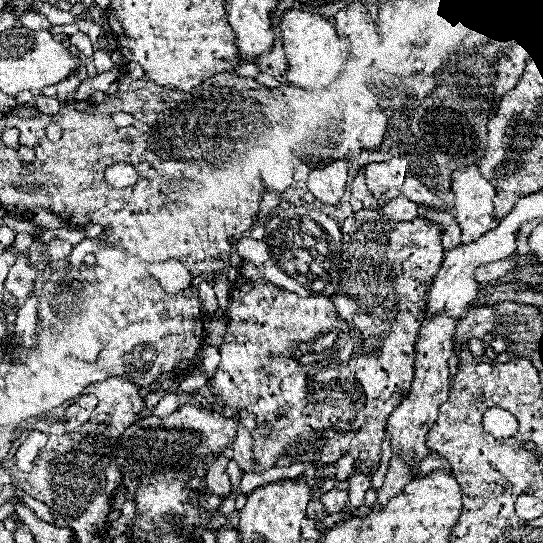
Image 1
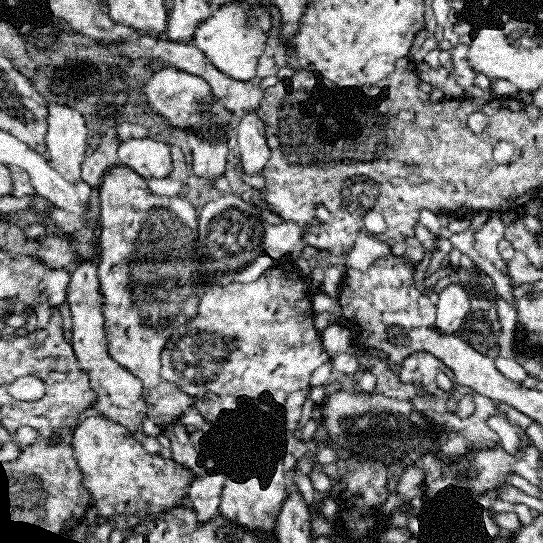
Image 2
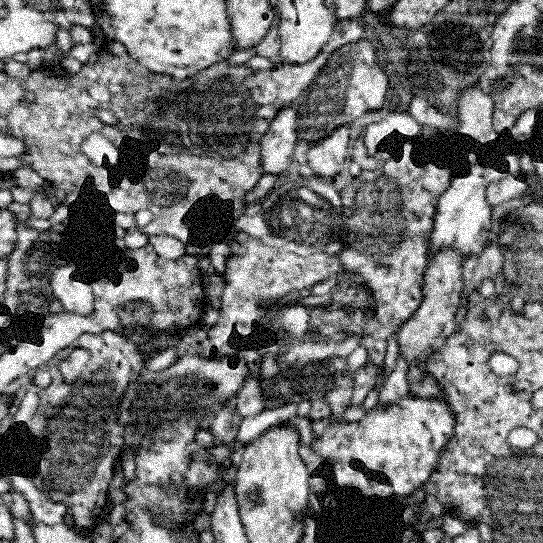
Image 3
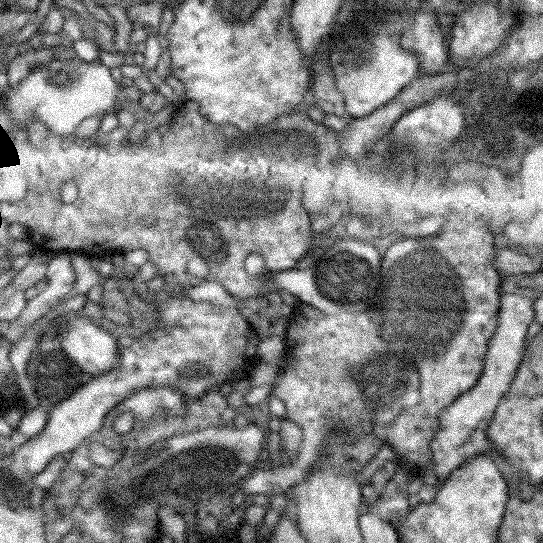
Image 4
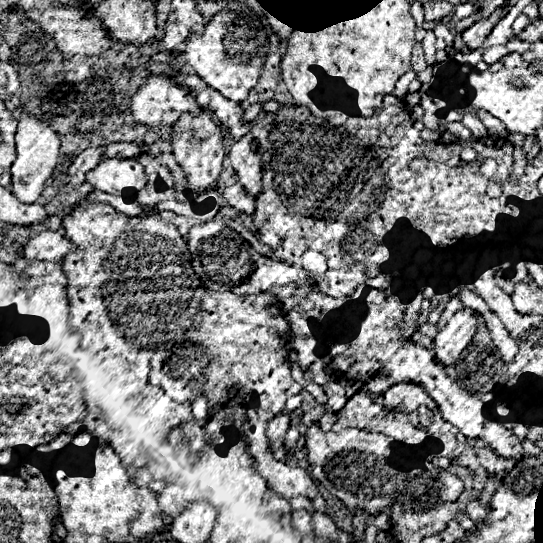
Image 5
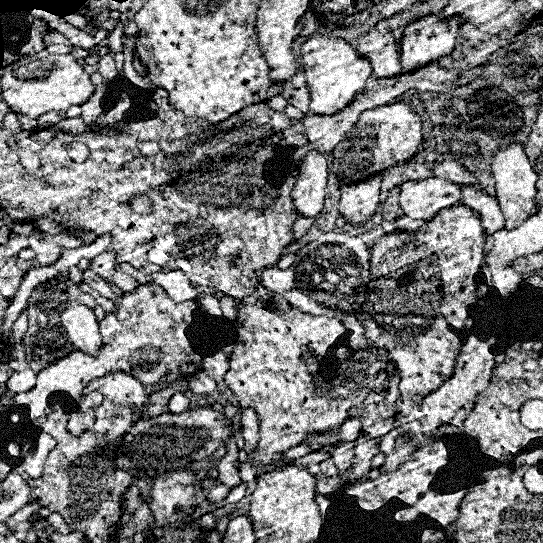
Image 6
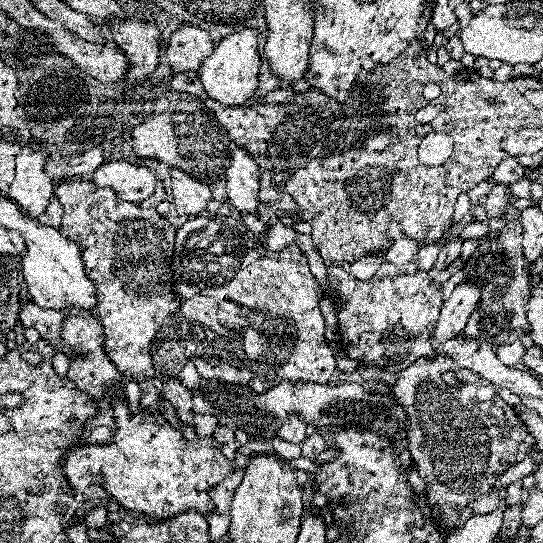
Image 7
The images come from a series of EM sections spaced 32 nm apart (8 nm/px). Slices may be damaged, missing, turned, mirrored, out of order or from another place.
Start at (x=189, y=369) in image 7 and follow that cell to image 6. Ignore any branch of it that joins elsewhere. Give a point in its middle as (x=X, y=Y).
(x=350, y=430)

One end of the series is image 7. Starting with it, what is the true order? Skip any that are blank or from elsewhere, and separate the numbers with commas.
7, 3, 1, 6, 2, 4, 5

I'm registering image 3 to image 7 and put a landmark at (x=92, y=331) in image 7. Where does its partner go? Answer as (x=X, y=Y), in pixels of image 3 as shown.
(x=429, y=283)

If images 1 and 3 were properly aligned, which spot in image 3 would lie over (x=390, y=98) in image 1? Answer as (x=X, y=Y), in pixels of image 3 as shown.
(x=393, y=49)

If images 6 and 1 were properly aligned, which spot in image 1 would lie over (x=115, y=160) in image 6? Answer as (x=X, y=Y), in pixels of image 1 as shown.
(x=91, y=135)

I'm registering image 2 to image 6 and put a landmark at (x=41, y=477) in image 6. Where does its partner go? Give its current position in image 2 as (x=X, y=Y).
(x=507, y=456)

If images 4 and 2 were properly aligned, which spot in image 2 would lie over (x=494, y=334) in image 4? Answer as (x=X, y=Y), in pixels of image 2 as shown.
(x=100, y=313)

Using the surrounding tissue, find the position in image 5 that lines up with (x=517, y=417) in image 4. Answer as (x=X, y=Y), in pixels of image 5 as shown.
(x=55, y=403)

